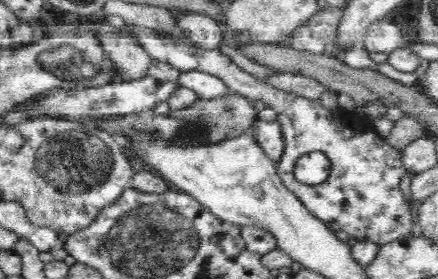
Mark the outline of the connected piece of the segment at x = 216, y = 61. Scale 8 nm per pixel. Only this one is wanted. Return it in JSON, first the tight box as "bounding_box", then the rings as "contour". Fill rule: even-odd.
{"bounding_box":[130,26,415,246],"contour":[[[131,26],[131,29],[130,35],[147,50],[149,58],[167,62],[182,72],[197,70],[217,76],[231,88],[233,94],[253,101],[264,101],[266,107],[278,113],[277,121],[281,124],[285,149],[276,163],[277,174],[285,187],[297,195],[305,207],[331,231],[343,237],[355,237],[357,242],[370,241],[379,246],[413,233],[415,220],[411,205],[399,188],[401,178],[409,175],[409,172],[403,165],[402,150],[389,145],[387,136],[379,134],[376,129],[363,130],[343,125],[343,119],[353,117],[353,113],[339,108],[326,109],[320,100],[297,96],[291,91],[283,91],[259,81],[241,70],[218,49],[205,50],[168,42],[153,29],[138,26]],[[312,151],[324,153],[329,158],[331,172],[324,183],[305,185],[295,179],[294,165],[299,157]]]}

